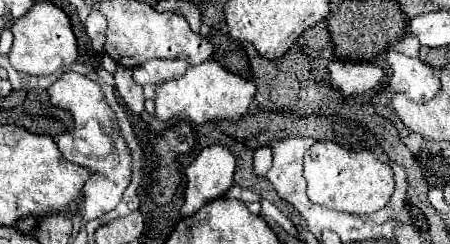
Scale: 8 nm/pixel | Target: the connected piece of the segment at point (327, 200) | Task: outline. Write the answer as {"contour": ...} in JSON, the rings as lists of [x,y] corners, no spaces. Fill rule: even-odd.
{"contour":[[[318,141],[308,149],[304,155],[304,177],[308,181],[308,197],[316,205],[352,215],[370,215],[382,209],[394,191],[392,169],[386,161],[376,159],[370,150],[342,149],[330,141]]]}

